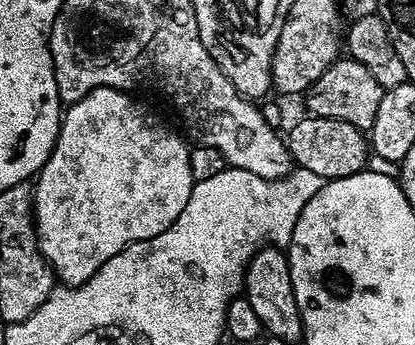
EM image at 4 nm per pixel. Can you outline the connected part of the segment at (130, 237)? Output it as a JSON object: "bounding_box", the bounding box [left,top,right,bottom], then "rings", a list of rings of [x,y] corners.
{"bounding_box":[32,88,194,285],"rings":[[[96,88],[90,94],[83,96],[78,102],[67,105],[60,121],[60,133],[56,139],[54,150],[34,177],[32,211],[36,226],[36,244],[40,248],[40,253],[44,256],[45,262],[51,266],[55,279],[61,285],[85,284],[103,264],[110,262],[110,258],[114,258],[114,254],[118,254],[126,246],[162,234],[162,230],[169,228],[178,218],[178,214],[182,214],[182,210],[186,210],[186,202],[190,202],[194,181],[190,174],[189,141],[183,135],[180,137],[174,129],[167,128],[154,113],[147,112],[138,101],[131,100],[128,96],[131,95],[119,88]]]}

